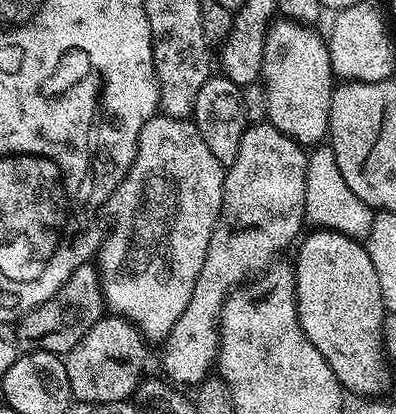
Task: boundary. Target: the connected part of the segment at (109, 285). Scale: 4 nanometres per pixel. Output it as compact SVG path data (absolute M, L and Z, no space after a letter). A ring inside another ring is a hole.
M155 114L140 130L138 149L128 174L104 205L105 211L110 211L111 224L110 233L104 236L96 253L102 299L113 315L129 320L147 341L165 341L192 299L192 290L196 278L200 278L204 254L208 254L208 242L212 242L212 230L220 214L225 177L226 168L216 162L212 150L208 150L204 138L200 138L200 130L196 130L193 119L177 120Z

